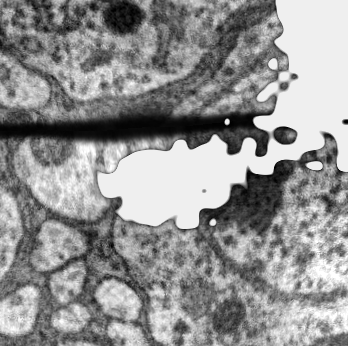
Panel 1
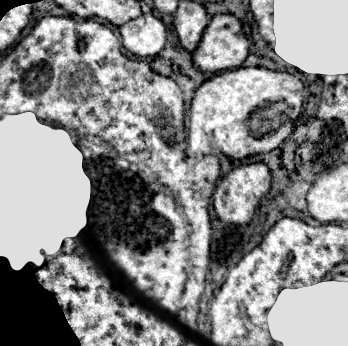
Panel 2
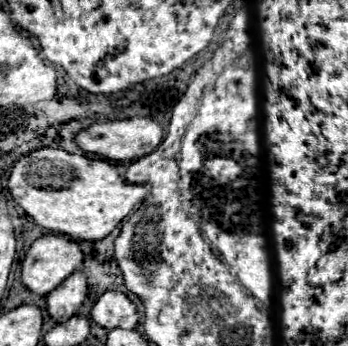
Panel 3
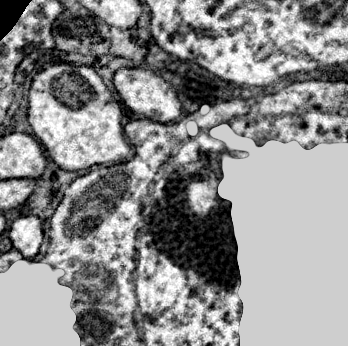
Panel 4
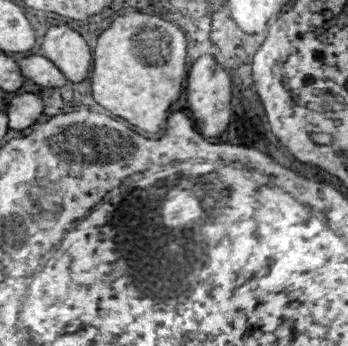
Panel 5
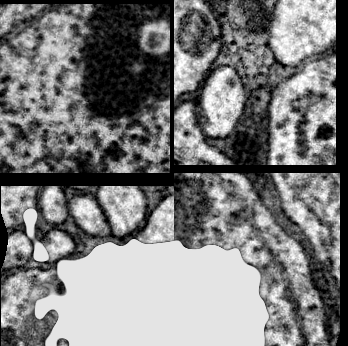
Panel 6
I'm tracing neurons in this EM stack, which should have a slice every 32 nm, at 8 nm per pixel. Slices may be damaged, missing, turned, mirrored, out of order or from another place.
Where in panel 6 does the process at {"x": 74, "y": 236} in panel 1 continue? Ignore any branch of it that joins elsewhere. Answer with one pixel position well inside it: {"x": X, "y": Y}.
{"x": 123, "y": 204}

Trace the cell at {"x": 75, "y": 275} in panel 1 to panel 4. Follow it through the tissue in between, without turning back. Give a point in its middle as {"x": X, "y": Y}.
{"x": 7, "y": 194}

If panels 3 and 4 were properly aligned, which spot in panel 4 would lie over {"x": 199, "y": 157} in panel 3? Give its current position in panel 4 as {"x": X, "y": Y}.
{"x": 194, "y": 168}

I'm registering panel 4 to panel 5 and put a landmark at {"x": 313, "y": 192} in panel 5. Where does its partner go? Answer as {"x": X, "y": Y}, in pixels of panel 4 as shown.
{"x": 287, "y": 97}

